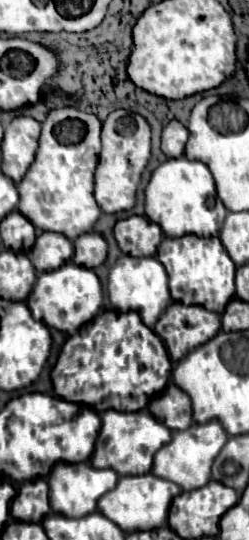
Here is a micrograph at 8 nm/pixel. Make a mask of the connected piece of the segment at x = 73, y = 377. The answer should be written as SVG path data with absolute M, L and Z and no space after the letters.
M103 311L89 323L85 323L75 335L71 335L65 345L61 347L59 359L51 371L51 383L57 397L83 403L95 411L141 411L147 403L163 391L171 377L171 359L167 359L167 349L163 341L139 319L135 311L121 313L121 311Z

